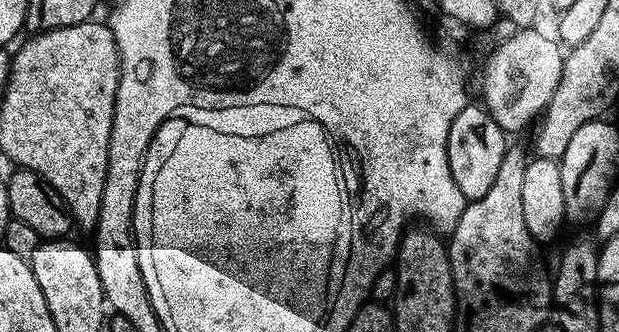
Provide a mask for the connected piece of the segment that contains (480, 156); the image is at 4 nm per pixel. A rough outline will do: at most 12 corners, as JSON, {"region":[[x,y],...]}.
{"region":[[469,105],[449,125],[449,173],[467,200],[489,193],[508,132]]}

